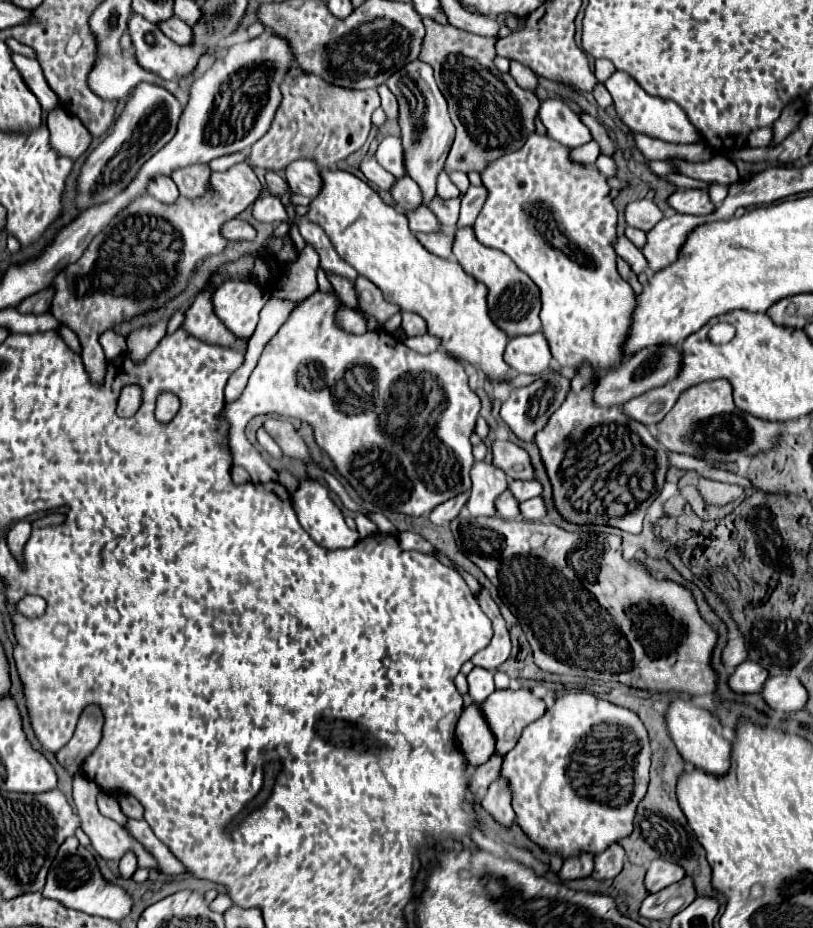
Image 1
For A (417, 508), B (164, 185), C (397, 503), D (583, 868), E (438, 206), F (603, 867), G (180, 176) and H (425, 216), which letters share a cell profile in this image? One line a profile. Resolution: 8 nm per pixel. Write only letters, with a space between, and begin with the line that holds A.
A C
B
D
E
F
G
H

